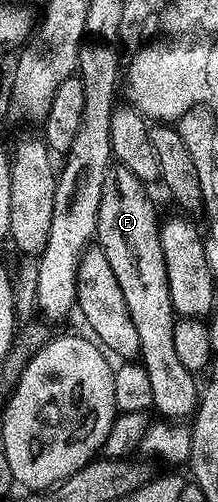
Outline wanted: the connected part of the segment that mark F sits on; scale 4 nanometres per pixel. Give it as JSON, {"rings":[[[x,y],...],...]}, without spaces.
{"rings":[[[121,169],[114,179],[104,180],[95,239],[105,251],[107,261],[111,261],[111,269],[115,269],[115,281],[119,281],[119,289],[123,289],[123,301],[127,301],[129,316],[139,332],[139,359],[151,381],[152,406],[157,407],[161,414],[158,416],[174,421],[180,415],[194,414],[199,387],[193,384],[194,376],[186,371],[175,353],[175,312],[167,289],[163,245],[159,241],[161,223],[148,193],[141,187],[144,187],[142,180],[128,169]]]}

